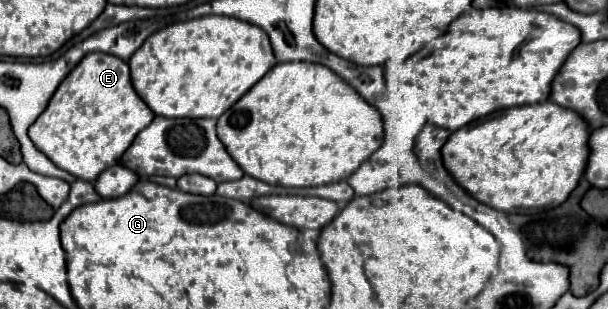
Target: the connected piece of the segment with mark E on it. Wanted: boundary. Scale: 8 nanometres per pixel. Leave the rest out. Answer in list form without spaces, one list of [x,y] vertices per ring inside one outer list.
[[[91,52],[59,84],[49,106],[31,124],[29,138],[61,170],[95,182],[105,168],[119,162],[133,138],[149,126],[153,116],[131,86],[127,62],[111,54]]]

